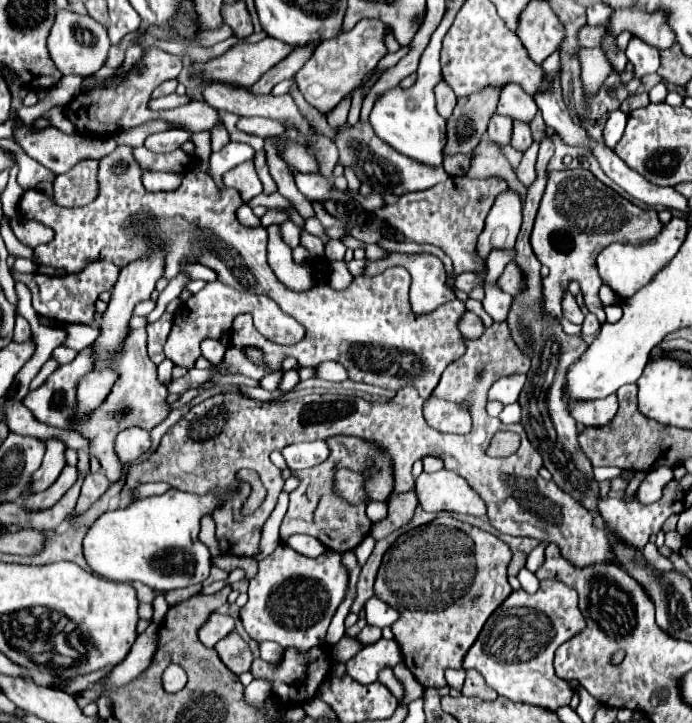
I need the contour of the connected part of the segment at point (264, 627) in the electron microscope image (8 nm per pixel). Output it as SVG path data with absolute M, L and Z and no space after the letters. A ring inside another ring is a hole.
M279 545L269 557L259 561L259 573L249 583L249 601L241 609L243 627L255 641L275 641L283 649L295 647L305 653L305 651L311 651L313 647L325 647L327 627L337 607L345 599L347 583L349 583L349 573L341 563L341 553L325 551L323 555L311 559L311 557L299 555L289 545Z

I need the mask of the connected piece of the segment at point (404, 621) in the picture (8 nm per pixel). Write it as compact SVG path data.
M447 513L417 527L413 535L411 531L399 535L391 549L387 549L377 571L373 595L401 613L401 617L391 625L391 631L395 633L403 663L423 687L445 687L445 669L461 669L463 655L475 643L485 621L513 591L507 583L509 561L511 549L507 543L487 531L453 519Z

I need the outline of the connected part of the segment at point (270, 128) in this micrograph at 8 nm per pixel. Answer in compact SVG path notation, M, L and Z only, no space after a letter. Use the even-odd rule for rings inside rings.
M245 117L237 123L237 129L265 139L265 137L281 135L285 131L285 125L283 125L283 121L271 121L271 119L263 119L263 117L249 117L249 119Z

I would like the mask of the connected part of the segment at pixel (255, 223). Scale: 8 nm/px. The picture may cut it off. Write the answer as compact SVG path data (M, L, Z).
M241 205L241 209L237 211L237 217L239 217L239 221L241 221L245 227L261 227L259 217L255 217L253 209L247 207L247 205Z

